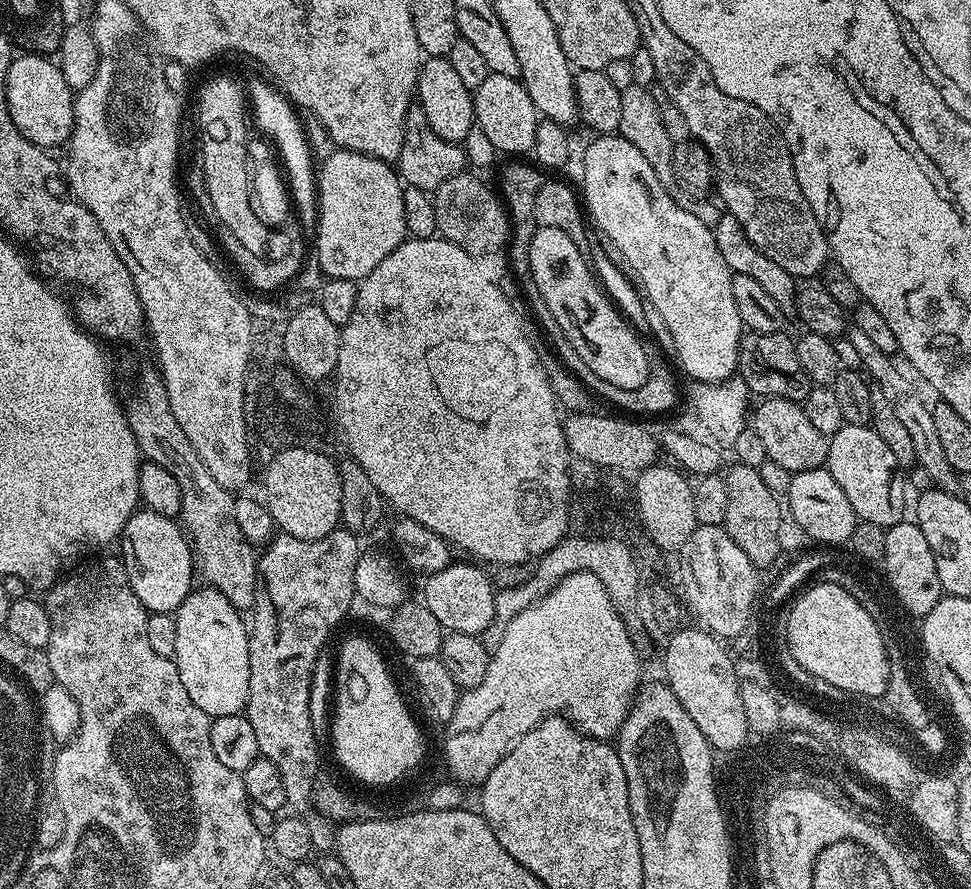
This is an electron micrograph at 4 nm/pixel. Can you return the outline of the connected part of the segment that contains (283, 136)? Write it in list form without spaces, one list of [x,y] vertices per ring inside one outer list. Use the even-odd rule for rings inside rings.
[[[258,78],[248,85],[248,100],[252,107],[252,116],[256,125],[275,142],[284,164],[286,180],[291,192],[291,199],[301,224],[313,231],[318,223],[318,184],[311,149],[304,133],[301,117],[286,96],[273,84]],[[313,167],[313,168],[312,168]]]

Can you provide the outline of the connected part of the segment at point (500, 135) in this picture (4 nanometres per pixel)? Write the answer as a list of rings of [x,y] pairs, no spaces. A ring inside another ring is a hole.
[[[489,72],[486,82],[482,82],[482,86],[478,86],[472,92],[472,115],[474,117],[475,127],[481,128],[481,130],[486,134],[486,138],[490,138],[490,142],[494,142],[497,153],[531,153],[532,147],[534,146],[534,134],[538,130],[541,117],[537,113],[534,102],[530,102],[530,94],[526,94],[524,84],[520,79],[506,78],[506,74]]]

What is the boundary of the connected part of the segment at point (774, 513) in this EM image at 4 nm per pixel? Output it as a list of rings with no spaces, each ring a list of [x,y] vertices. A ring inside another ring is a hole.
[[[739,462],[723,473],[726,486],[726,518],[722,527],[738,542],[742,553],[748,553],[756,563],[765,564],[776,553],[777,519],[782,515],[782,500],[759,478],[758,468]]]

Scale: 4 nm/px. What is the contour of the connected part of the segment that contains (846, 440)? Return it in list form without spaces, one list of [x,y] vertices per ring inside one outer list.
[[[845,424],[828,441],[828,473],[842,486],[846,502],[850,502],[858,521],[884,529],[893,528],[905,519],[904,492],[896,481],[898,465],[890,446],[878,438],[878,434],[867,424]]]

